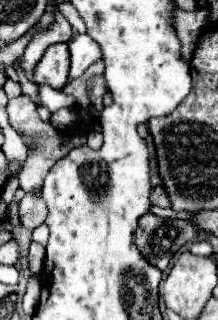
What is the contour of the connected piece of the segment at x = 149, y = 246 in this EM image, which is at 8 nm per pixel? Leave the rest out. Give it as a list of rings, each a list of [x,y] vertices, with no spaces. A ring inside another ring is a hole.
[[[150,212],[140,216],[134,242],[140,254],[160,272],[164,272],[172,256],[198,236],[198,228],[184,218],[158,218]]]

